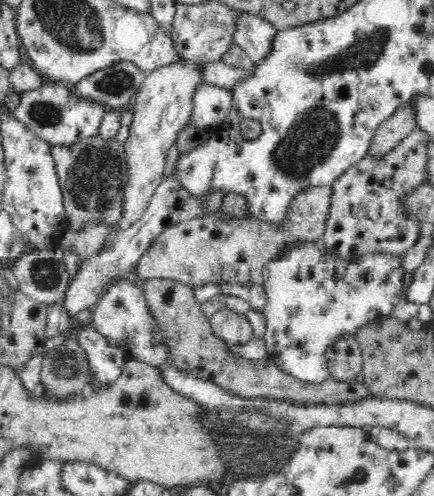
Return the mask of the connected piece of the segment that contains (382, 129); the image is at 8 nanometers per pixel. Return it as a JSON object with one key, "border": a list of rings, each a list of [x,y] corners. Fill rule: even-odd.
{"border":[[[409,102],[406,106],[400,107],[392,117],[386,119],[380,127],[375,131],[374,137],[370,142],[368,154],[373,159],[382,159],[384,155],[388,155],[390,151],[394,151],[394,147],[408,137],[415,128],[415,119],[413,114],[413,102]]]}

